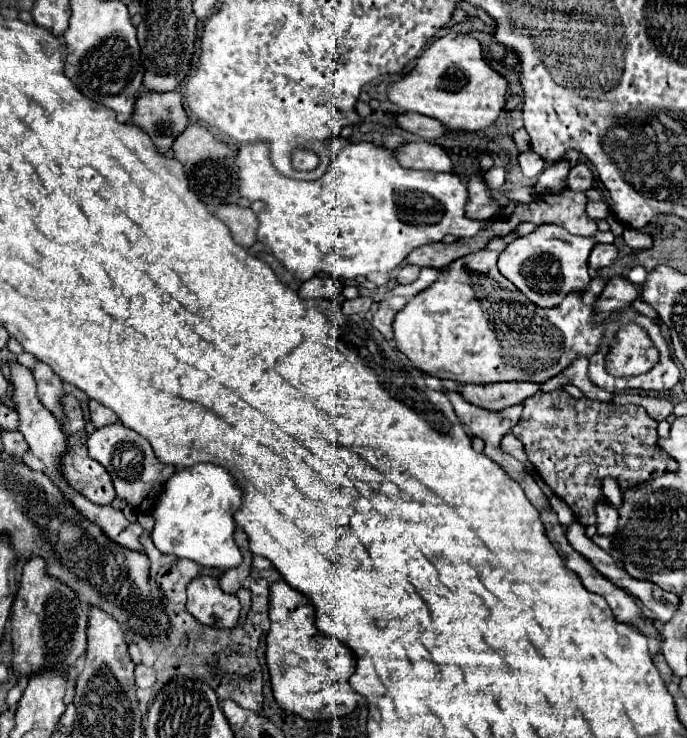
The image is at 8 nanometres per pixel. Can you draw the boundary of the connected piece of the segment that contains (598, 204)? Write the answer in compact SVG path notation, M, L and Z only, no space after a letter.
M587 201L586 214L592 219L606 219L610 213L610 207L604 201Z

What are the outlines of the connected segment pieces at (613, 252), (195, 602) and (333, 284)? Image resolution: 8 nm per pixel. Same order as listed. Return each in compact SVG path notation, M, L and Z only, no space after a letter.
M596 245L590 253L590 259L588 259L588 265L592 269L602 269L602 267L608 267L614 259L618 257L618 249L614 245Z
M198 575L188 583L188 611L204 625L230 629L238 625L240 601L220 589L216 577Z
M312 277L310 281L304 281L298 289L300 299L332 299L336 295L340 295L344 289L340 279L332 279L332 277Z

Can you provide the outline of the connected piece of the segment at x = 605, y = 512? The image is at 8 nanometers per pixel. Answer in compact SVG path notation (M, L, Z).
M600 503L600 507L596 507L596 527L600 535L612 535L616 531L616 521L618 511L610 503Z

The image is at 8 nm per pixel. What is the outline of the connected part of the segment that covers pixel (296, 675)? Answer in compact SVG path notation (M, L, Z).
M276 581L270 585L268 617L270 631L266 635L266 655L278 705L304 719L326 719L352 713L360 701L360 695L348 683L354 673L353 653L341 641L326 637L316 629L314 607L308 597L288 587L286 581Z

